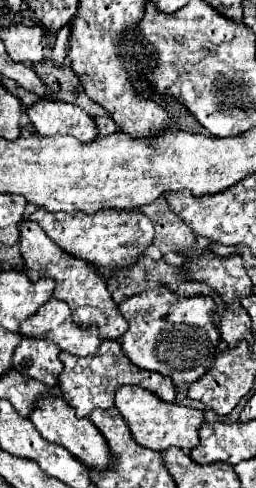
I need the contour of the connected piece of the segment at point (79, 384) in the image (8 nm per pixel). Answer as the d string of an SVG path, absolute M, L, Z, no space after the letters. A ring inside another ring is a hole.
M102 341L98 347L98 353L90 357L76 357L76 355L62 351L60 359L64 363L64 371L60 373L60 389L64 393L66 403L76 409L78 417L88 417L94 409L110 409L114 405L114 395L122 385L138 385L142 389L156 393L162 401L172 403L176 399L176 389L172 381L152 371L132 367L132 363L128 363L128 359L120 355L118 341Z

